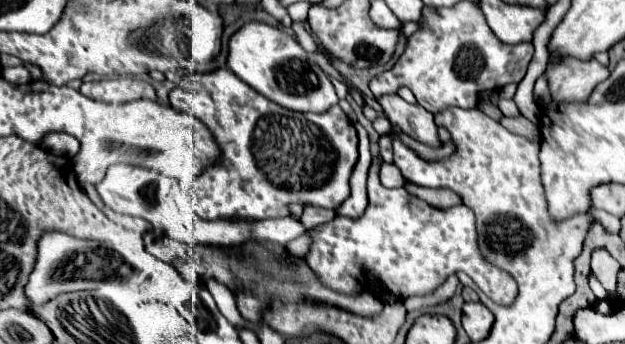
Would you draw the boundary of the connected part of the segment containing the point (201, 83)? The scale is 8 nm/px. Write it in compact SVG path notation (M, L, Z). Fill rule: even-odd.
M219 68L219 70L215 70L215 72L207 72L207 74L197 74L197 72L193 72L193 74L187 74L187 76L183 76L183 80L181 80L181 84L177 86L177 88L173 88L171 92L169 92L169 104L171 104L171 108L173 110L177 110L177 112L185 112L185 114L193 114L193 116L197 116L201 122L205 122L205 126L211 130L211 134L213 134L213 138L215 138L215 142L219 144L219 148L221 148L221 156L219 156L219 160L215 162L215 164L211 164L209 168L205 168L197 178L195 178L195 182L193 182L193 196L191 196L191 204L193 204L193 210L197 212L197 216L201 216L203 220L217 220L217 218L253 218L253 220L275 220L275 216L285 216L281 218L286 218L287 216L291 216L291 212L287 210L287 204L291 204L291 202L299 202L299 204L313 204L313 206L321 206L321 208L337 208L345 198L347 198L347 194L349 194L349 176L351 176L351 170L353 170L353 166L355 166L355 162L357 162L357 130L355 130L355 126L351 124L351 120L347 118L347 114L341 110L341 106L333 106L333 108L329 108L325 114L313 114L313 112L305 112L305 114L301 114L301 112L291 112L291 110L287 110L287 108L283 108L283 106L279 106L279 104L275 104L275 102L269 102L265 96L261 96L259 92L255 92L253 88L249 88L245 82L241 82L229 68Z

